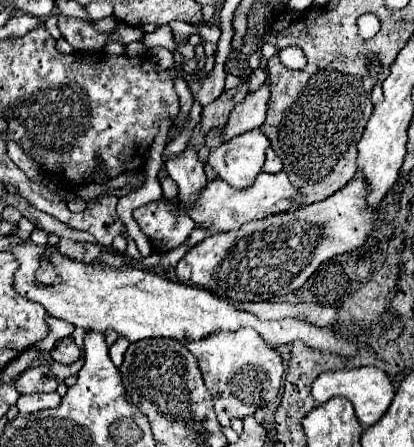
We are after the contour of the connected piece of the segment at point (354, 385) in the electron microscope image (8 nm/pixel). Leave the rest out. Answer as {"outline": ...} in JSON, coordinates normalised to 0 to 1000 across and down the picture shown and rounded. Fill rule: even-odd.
{"outline":[[[879,819],[879,823],[821,828],[821,832],[778,832],[754,859],[754,886],[758,886],[763,904],[783,904],[807,886],[841,890],[855,908],[855,922],[860,922],[870,949],[879,957],[894,957],[932,926],[932,917],[952,890],[952,864],[928,828],[918,828],[908,819]]]}

